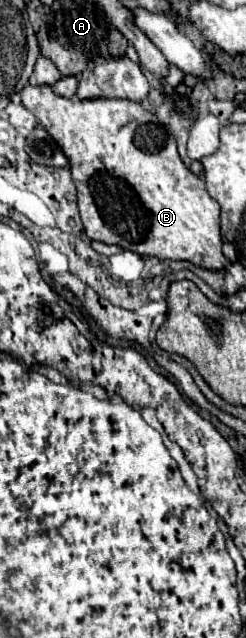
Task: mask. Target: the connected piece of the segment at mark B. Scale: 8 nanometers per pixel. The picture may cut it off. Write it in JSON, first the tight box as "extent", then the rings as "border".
{"extent":[20,86,228,270],"border":[[[26,86],[22,92],[20,92],[20,98],[22,98],[22,104],[24,106],[28,106],[28,110],[32,110],[36,116],[38,116],[38,120],[40,120],[40,124],[48,130],[48,134],[52,134],[52,138],[60,144],[60,148],[64,150],[64,154],[68,156],[68,160],[70,160],[70,170],[72,170],[72,180],[74,180],[74,184],[76,184],[76,190],[78,190],[78,208],[80,208],[80,218],[82,218],[82,224],[84,224],[84,232],[86,232],[86,236],[88,238],[92,238],[92,240],[102,240],[102,242],[106,242],[106,244],[116,244],[116,246],[120,246],[120,248],[124,248],[124,250],[132,250],[132,252],[136,252],[136,254],[140,254],[140,256],[156,256],[156,258],[170,258],[170,260],[190,260],[190,262],[194,262],[196,266],[202,266],[202,268],[214,268],[214,270],[218,270],[218,268],[224,268],[226,264],[228,264],[228,260],[226,260],[226,256],[222,254],[222,240],[220,240],[220,206],[218,206],[218,202],[206,192],[206,186],[204,186],[204,180],[200,178],[200,176],[196,176],[194,172],[190,172],[188,168],[186,168],[186,164],[180,160],[180,156],[178,156],[178,150],[176,150],[176,140],[172,138],[172,134],[170,134],[170,138],[168,138],[168,130],[166,130],[166,126],[158,120],[158,116],[154,114],[154,112],[150,112],[150,110],[146,110],[146,108],[142,108],[142,104],[140,102],[132,102],[132,100],[108,100],[108,98],[98,98],[98,100],[80,100],[80,98],[62,98],[62,96],[56,96],[54,92],[52,92],[52,88],[50,86]]]}

